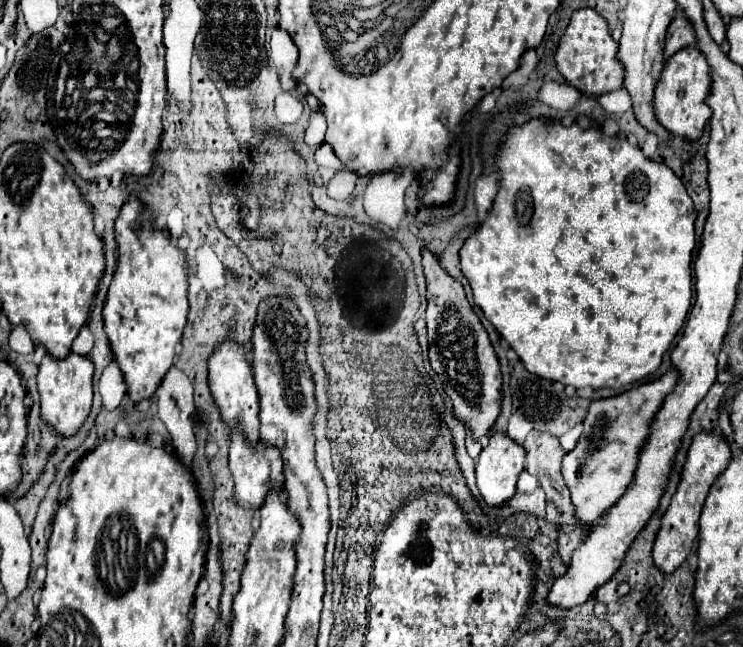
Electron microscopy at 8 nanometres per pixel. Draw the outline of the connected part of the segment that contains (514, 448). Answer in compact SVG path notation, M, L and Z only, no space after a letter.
M493 433L477 459L477 487L487 505L499 507L515 493L515 483L525 467L525 447L515 443L507 433Z

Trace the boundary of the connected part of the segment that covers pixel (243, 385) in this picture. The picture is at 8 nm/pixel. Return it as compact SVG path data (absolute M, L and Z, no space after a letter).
M225 337L215 347L207 365L209 365L211 395L221 411L223 421L229 427L239 427L241 431L245 431L245 435L249 437L251 443L257 443L259 441L259 395L257 395L257 387L253 383L249 361L247 361L249 353L251 353L251 349L247 345L235 343L233 337Z

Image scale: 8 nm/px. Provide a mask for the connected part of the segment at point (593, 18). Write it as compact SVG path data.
M577 9L557 45L555 63L559 73L581 93L605 95L623 85L623 67L617 61L617 43L611 39L607 21L595 9Z

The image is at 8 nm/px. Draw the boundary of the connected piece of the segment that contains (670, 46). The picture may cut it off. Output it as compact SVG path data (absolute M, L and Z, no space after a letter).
M677 11L673 23L669 25L669 31L667 31L665 59L671 57L673 53L677 53L679 49L695 45L695 43L697 43L697 37L695 37L693 23L687 19L687 15L683 15L683 11Z

